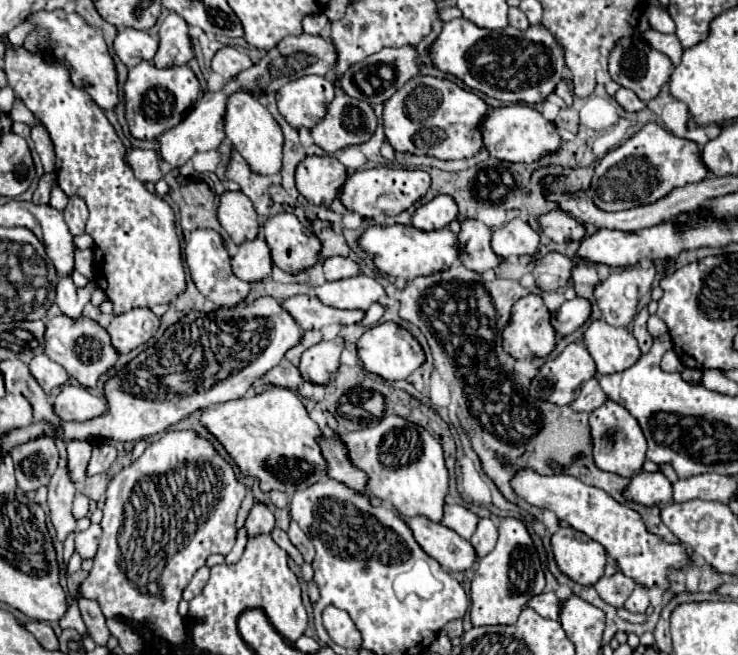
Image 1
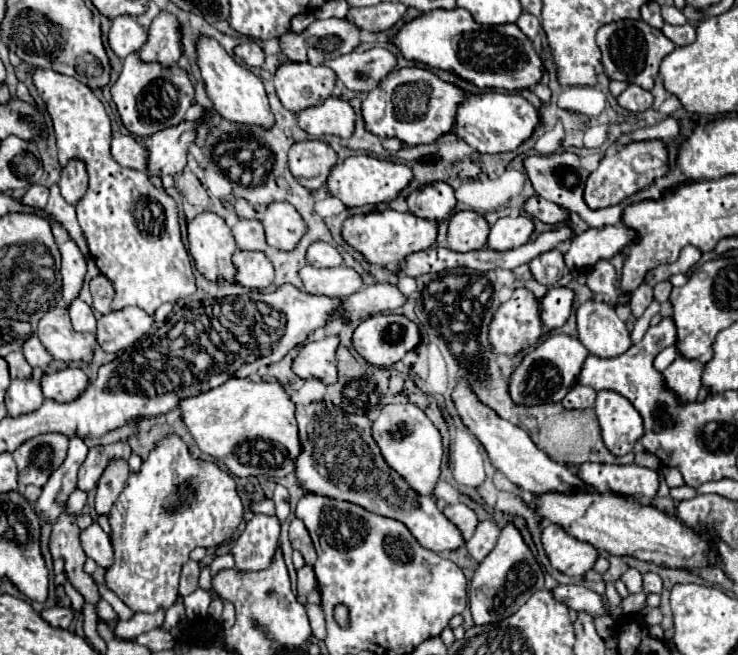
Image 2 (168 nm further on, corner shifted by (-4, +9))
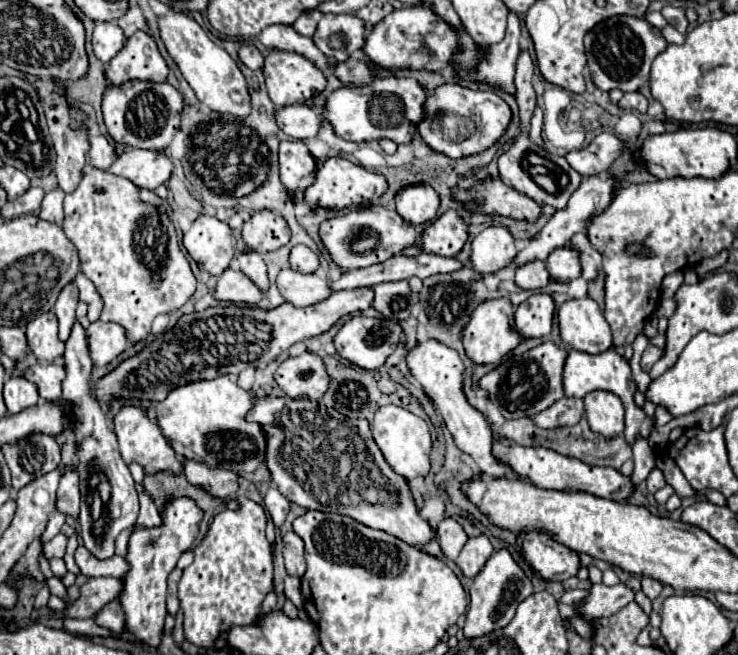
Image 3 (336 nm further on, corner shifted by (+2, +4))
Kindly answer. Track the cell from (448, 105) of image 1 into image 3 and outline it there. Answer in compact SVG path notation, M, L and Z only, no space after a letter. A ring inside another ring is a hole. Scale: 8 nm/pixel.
M385 77L365 87L343 87L333 91L325 103L325 119L331 121L335 133L347 141L391 139L397 145L407 145L417 135L417 125L425 119L425 101L427 91L413 77Z

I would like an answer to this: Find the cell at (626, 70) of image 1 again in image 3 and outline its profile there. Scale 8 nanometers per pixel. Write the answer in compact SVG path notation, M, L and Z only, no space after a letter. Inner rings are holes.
M617 15L607 21L601 21L585 35L587 67L591 71L593 83L603 89L621 89L621 91L639 91L649 81L649 69L659 53L663 53L667 41L661 31L651 27L647 21L627 15Z

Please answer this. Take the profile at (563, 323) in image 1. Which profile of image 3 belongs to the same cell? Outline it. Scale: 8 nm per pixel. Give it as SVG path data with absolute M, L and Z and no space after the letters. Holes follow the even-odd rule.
M547 293L531 295L515 311L515 327L523 337L545 337L551 333L555 301Z

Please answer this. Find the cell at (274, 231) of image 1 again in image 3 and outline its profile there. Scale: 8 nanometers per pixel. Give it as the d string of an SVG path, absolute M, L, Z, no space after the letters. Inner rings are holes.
M257 211L243 225L243 241L249 249L267 253L277 251L289 243L287 221L273 211Z

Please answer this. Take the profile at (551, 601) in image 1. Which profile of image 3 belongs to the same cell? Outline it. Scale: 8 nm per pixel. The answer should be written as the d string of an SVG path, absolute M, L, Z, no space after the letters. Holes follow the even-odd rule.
M603 583L593 585L589 595L577 603L577 613L581 613L585 619L601 619L601 617L611 617L625 605L633 601L633 591L625 587L623 583L615 587L607 587Z

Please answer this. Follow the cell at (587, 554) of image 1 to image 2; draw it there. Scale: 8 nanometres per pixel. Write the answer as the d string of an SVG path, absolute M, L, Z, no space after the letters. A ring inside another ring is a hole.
M547 524L543 528L541 544L551 566L567 576L583 576L597 560L597 550L593 546L575 540L557 524Z

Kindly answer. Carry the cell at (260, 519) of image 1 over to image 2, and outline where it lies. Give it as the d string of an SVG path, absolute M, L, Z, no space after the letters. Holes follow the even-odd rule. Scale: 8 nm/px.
M255 514L235 540L235 546L231 548L235 568L243 572L267 570L277 550L277 540L279 540L277 516Z

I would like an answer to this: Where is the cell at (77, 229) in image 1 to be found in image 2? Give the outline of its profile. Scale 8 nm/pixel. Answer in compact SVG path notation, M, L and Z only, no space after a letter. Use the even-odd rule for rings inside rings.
M73 158L73 162L67 162L67 166L61 170L59 188L61 188L63 198L69 204L77 204L77 200L87 190L87 170L85 170L85 162L81 162L79 158Z

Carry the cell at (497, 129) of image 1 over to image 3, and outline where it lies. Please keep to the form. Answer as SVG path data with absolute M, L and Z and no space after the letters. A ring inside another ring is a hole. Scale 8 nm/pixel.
M447 83L431 91L427 97L425 109L427 109L427 115L423 123L419 123L417 133L431 149L441 151L453 159L479 155L487 151L505 135L511 123L511 109L499 95L491 91L471 91L457 83ZM455 115L461 115L461 117L455 117Z

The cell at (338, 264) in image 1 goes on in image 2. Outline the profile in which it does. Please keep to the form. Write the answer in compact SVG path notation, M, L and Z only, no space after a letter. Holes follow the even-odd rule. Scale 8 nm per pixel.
M313 242L307 248L305 260L307 260L307 264L311 264L315 268L331 268L331 266L341 266L343 264L341 254L327 242Z

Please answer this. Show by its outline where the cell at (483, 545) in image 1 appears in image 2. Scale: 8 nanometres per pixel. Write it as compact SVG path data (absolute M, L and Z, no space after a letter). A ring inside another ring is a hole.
M483 520L483 522L479 522L473 538L465 544L465 548L473 560L481 562L495 548L497 538L499 538L497 524L493 520Z

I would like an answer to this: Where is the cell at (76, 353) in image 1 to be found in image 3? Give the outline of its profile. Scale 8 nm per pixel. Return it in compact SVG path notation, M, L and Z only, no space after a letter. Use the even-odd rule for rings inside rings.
M43 313L27 325L27 341L41 363L53 363L63 357L65 343L57 337L55 313Z

